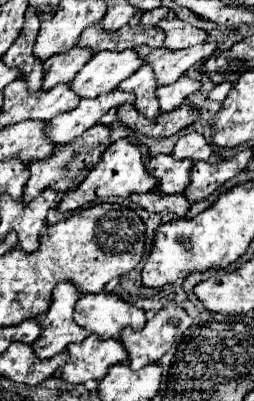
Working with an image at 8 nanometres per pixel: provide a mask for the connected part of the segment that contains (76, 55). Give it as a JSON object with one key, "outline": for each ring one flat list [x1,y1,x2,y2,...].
{"outline":[[74,46,66,54,60,54,44,62,44,82,40,90,52,90,56,84,72,82,72,78,76,76,76,70,80,70,80,66,88,62,88,58,92,58,88,50,80,50,78,46]]}

